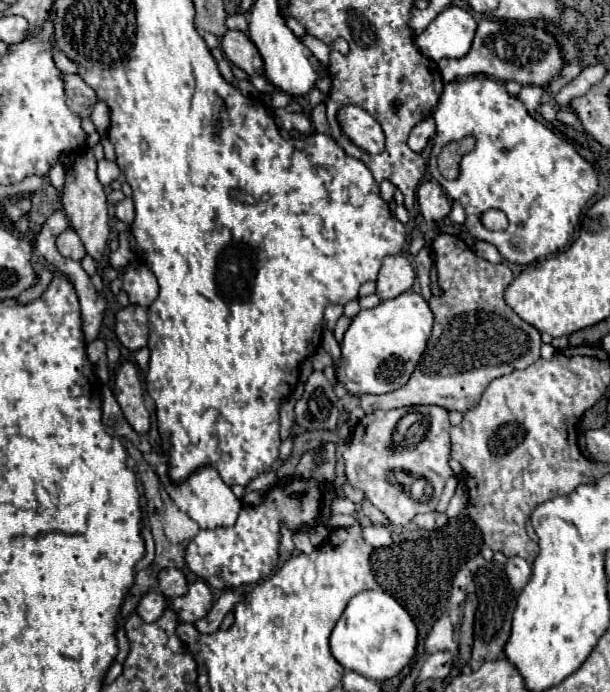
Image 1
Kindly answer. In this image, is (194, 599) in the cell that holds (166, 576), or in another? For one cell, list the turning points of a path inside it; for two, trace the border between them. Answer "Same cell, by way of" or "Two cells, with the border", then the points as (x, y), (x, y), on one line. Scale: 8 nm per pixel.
Two cells, with the border (170, 600), (176, 597), (181, 597), (182, 595), (185, 595), (188, 592), (188, 585), (190, 579)

